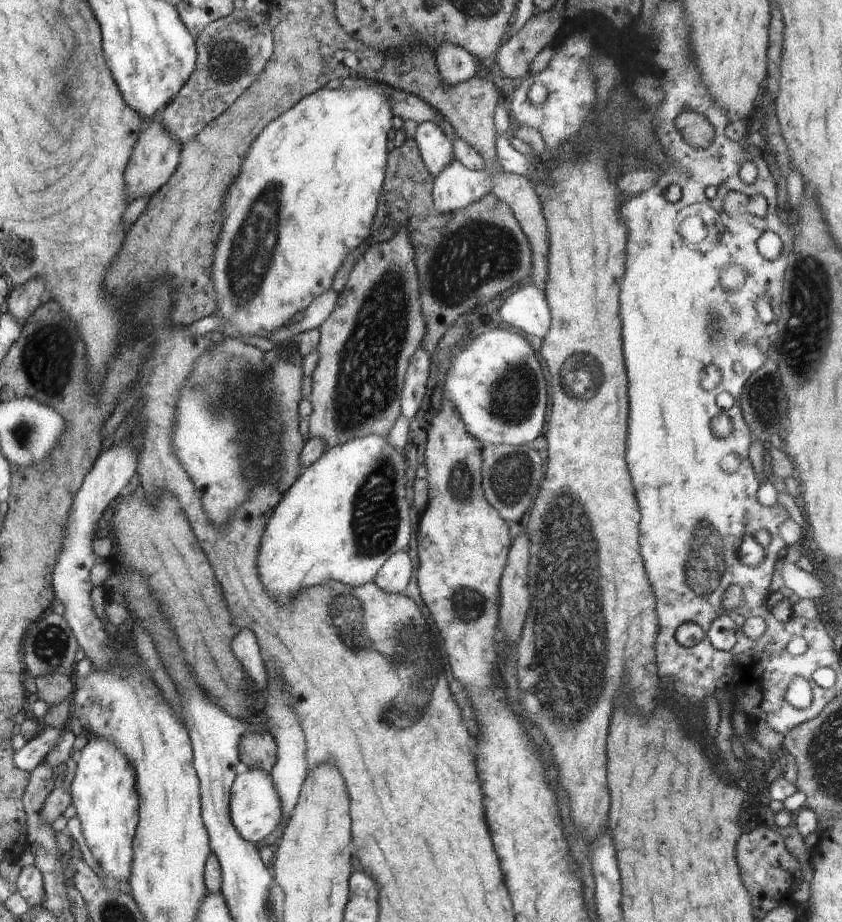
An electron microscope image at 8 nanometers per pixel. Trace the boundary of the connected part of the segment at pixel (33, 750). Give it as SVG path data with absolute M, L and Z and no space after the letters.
M46 726L38 736L29 740L13 756L14 764L22 772L31 773L45 760L48 752L57 745L61 730Z

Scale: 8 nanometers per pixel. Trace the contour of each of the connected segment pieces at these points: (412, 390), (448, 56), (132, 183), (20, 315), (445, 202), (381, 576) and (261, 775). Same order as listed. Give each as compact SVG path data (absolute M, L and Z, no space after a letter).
M420 346L412 356L401 392L401 414L412 422L426 390L430 355Z
M438 43L435 63L444 84L456 86L480 73L481 65L463 48L450 43Z
M159 119L153 123L146 123L140 132L140 138L133 148L132 158L125 170L125 180L128 184L129 202L142 196L152 196L172 176L181 156L181 144L167 133Z
M33 276L24 284L15 285L11 288L11 292L8 293L6 301L4 302L4 310L9 312L16 322L24 324L27 318L40 306L40 298L42 298L42 294L44 294L46 289L47 280L43 276Z
M454 159L432 183L434 208L438 215L460 212L490 193L492 185L493 176L488 169L473 171Z
M405 551L395 552L379 568L374 582L387 593L402 595L412 578L413 566Z
M237 766L236 778L231 786L229 815L234 828L239 835L255 846L260 843L278 826L281 819L281 804L279 794L274 788L270 773L267 775L261 769Z

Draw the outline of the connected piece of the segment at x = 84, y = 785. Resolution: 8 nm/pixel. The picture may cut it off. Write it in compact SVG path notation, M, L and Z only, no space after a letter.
M89 736L89 741L75 759L77 766L70 794L81 822L81 831L100 865L103 883L111 889L123 891L123 887L128 889L132 841L139 821L135 768L125 752L104 736Z

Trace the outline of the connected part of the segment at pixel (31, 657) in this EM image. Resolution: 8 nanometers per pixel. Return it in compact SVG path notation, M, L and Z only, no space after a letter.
M52 610L44 620L38 620L29 627L29 634L25 640L25 663L32 677L44 673L60 673L72 676L76 662L74 654L77 648L77 640L71 631L69 624L61 614Z

